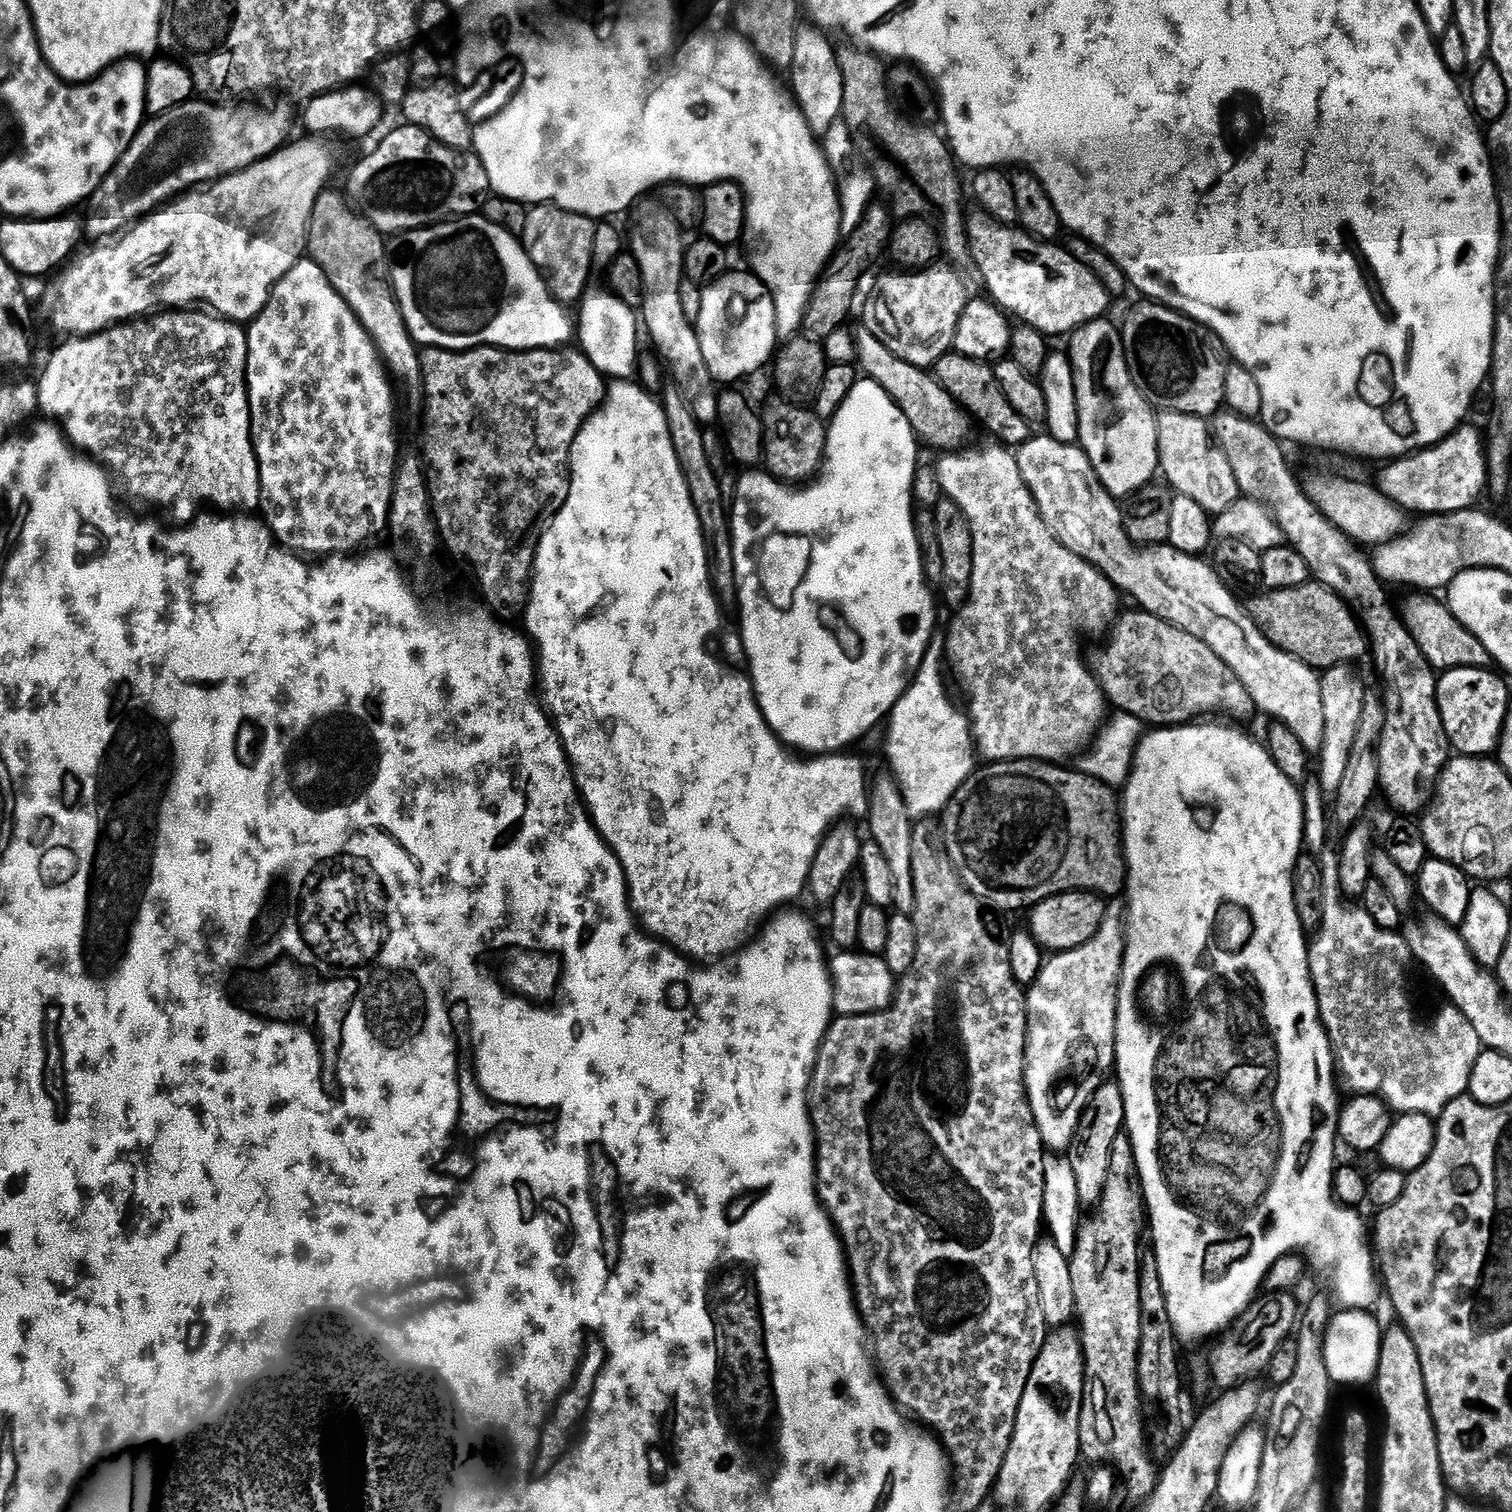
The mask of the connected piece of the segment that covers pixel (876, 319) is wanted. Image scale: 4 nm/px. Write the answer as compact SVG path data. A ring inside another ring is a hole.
M929 266L923 270L900 270L896 273L897 276L880 276L872 284L872 289L868 292L868 297L864 300L864 324L868 327L868 332L874 339L880 343L879 347L887 352L889 356L895 357L898 360L904 361L905 364L912 368L919 368L921 370L928 370L928 367L939 365L945 359L948 353L953 351L952 343L954 342L954 334L958 330L958 318L962 318L962 310L970 299L970 293L964 289L964 280L952 268L938 268L939 266Z

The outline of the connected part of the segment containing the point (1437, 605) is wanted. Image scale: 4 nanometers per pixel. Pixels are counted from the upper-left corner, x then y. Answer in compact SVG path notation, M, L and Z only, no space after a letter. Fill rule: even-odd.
M1420 592L1411 593L1398 613L1411 640L1418 646L1424 660L1436 672L1460 667L1483 667L1489 661L1488 651L1458 622L1443 601L1436 601Z

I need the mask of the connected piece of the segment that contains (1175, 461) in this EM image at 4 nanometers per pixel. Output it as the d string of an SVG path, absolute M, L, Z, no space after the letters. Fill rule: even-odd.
M1161 411L1156 416L1156 449L1160 455L1159 471L1164 472L1173 493L1194 498L1194 502L1209 514L1219 514L1237 500L1242 493L1230 465L1221 449L1208 433L1207 419L1187 416L1181 412Z

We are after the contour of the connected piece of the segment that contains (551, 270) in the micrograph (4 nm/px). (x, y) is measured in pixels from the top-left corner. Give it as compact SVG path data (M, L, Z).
M536 206L528 212L528 221L522 235L524 251L539 268L548 286L551 299L560 304L575 305L589 287L588 272L593 271L592 246L594 224L587 216L575 216L551 206Z

